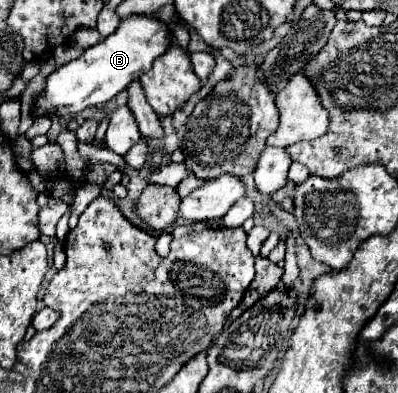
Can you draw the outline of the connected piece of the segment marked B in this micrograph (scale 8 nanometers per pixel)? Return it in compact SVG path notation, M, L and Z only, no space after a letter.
M130 16L122 20L114 34L100 40L96 46L90 46L80 58L66 62L46 78L44 92L34 104L34 120L38 122L42 118L76 116L88 106L106 104L132 80L148 72L148 68L152 68L152 62L166 52L170 42L172 36L166 24L162 24L158 18Z

